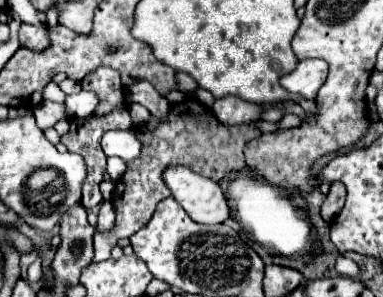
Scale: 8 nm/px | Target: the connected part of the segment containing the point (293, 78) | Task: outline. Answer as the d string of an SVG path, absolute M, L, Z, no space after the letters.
M306 59L296 65L288 75L282 75L280 85L290 93L304 95L306 99L316 99L318 89L324 85L328 75L328 63L320 59Z

